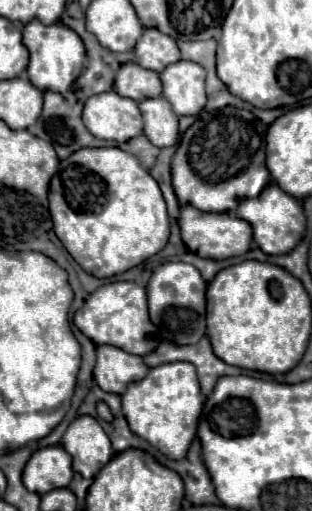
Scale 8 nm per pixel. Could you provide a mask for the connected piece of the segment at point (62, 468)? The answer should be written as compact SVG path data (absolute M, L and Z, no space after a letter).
M52 445L36 451L30 457L28 465L24 467L22 481L28 491L42 495L58 487L68 487L72 475L74 471L72 471L70 455L66 455L64 447Z

